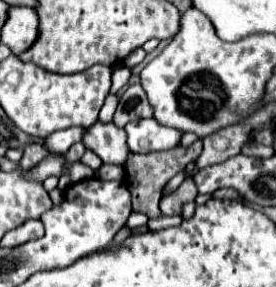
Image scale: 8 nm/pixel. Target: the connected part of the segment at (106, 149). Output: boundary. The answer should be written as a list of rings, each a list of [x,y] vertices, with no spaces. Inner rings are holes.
[[[99,121],[91,125],[83,135],[83,143],[87,149],[95,151],[103,159],[103,163],[111,163],[119,167],[125,165],[125,159],[131,153],[125,131],[113,123]]]

